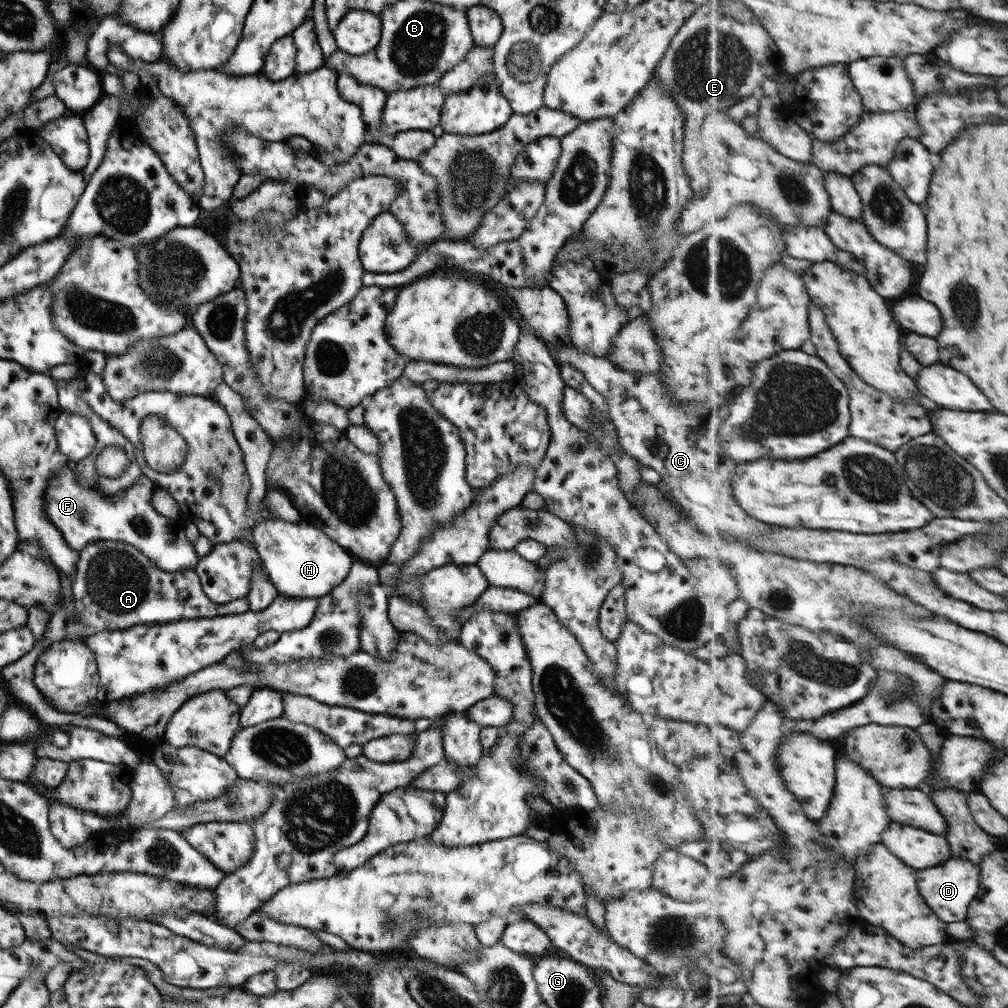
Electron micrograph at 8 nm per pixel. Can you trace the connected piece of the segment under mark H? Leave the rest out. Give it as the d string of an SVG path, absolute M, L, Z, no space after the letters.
M279 519L261 521L251 528L250 536L251 545L259 555L263 571L278 594L283 597L297 599L325 597L347 576L353 563L351 556L336 542L331 541L321 531L302 522L291 523Z

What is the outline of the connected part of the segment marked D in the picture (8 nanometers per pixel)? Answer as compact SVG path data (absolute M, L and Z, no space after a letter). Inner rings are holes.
M953 857L942 866L918 870L917 881L923 899L937 912L937 917L943 922L963 922L981 893L981 874L981 866L966 858Z

